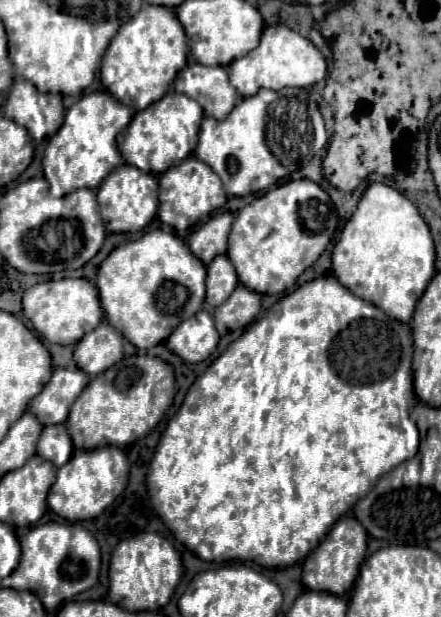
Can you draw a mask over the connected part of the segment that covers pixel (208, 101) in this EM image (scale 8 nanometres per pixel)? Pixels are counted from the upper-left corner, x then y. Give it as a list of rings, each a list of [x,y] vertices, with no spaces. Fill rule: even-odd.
[[[194,62],[178,72],[174,88],[196,100],[204,114],[216,120],[226,120],[238,100],[238,94],[230,84],[227,66],[204,66]]]

